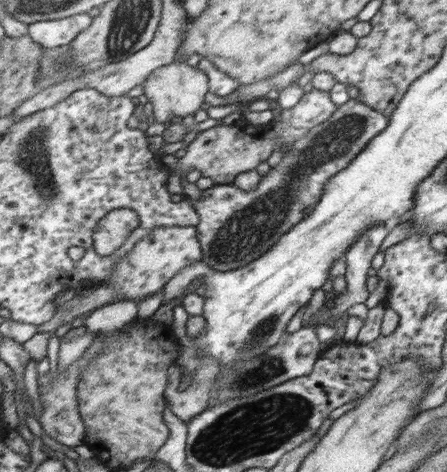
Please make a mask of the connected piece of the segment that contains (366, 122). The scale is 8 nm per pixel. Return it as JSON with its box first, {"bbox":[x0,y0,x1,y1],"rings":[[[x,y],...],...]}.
{"bbox":[184,99,389,272],"rings":[[[349,99],[339,105],[326,121],[315,125],[297,141],[293,141],[289,148],[283,149],[279,163],[260,177],[253,190],[245,192],[234,184],[214,184],[202,192],[202,199],[184,197],[184,201],[193,205],[200,216],[200,223],[197,226],[198,238],[202,243],[203,261],[206,265],[213,271],[227,272],[239,269],[259,259],[261,254],[267,253],[267,250],[279,241],[279,236],[286,234],[293,225],[302,220],[305,216],[303,210],[307,206],[318,204],[328,178],[345,169],[365,146],[386,128],[388,121],[389,118],[379,114],[379,111],[356,99]]]}

